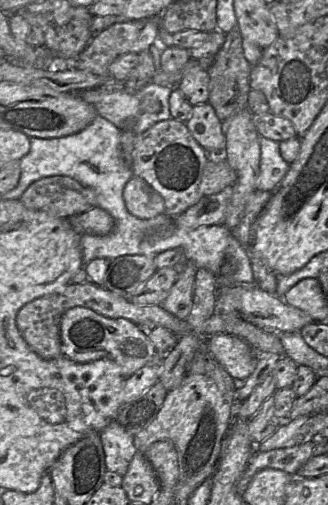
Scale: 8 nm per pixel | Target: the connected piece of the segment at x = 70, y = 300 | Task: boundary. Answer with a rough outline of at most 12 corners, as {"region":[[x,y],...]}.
{"region":[[70,282],[25,304],[18,329],[43,359],[63,356],[60,321],[73,307],[190,333],[161,305],[93,282]]}

